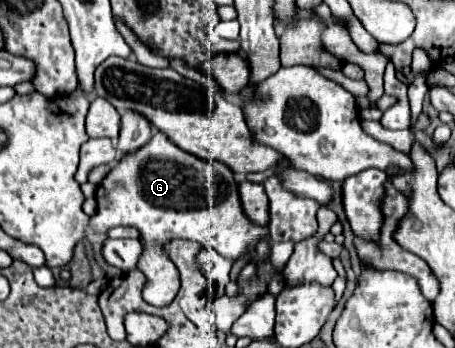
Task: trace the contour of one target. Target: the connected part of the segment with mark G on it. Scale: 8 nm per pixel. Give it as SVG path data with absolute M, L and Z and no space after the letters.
M158 131L150 139L148 147L124 155L122 161L106 175L98 185L96 201L98 211L90 217L85 238L92 245L97 262L109 278L121 276L122 271L110 267L102 257L106 233L110 227L118 225L138 229L142 243L138 269L148 279L144 299L156 307L169 305L180 288L179 273L168 257L166 243L174 239L192 239L200 241L204 247L214 247L222 257L238 259L246 251L248 241L268 237L266 227L250 223L250 219L242 215L238 183L226 165L198 159L196 155L178 149L164 133Z

